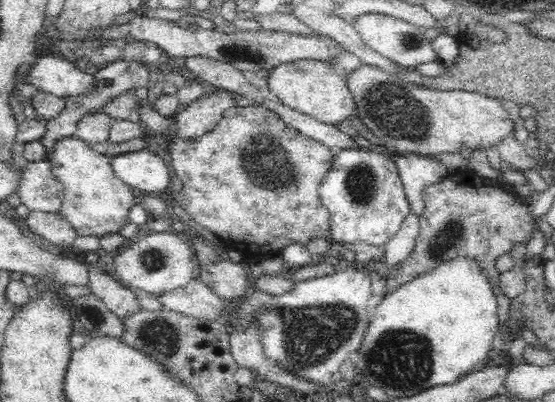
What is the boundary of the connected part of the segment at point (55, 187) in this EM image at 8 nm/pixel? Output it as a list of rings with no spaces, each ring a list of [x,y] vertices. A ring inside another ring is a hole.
[[[50,161],[29,162],[22,171],[18,195],[30,212],[56,213],[63,200],[63,185],[52,173]]]

